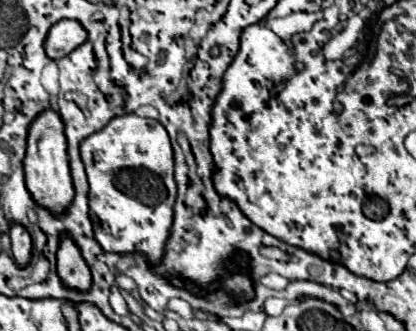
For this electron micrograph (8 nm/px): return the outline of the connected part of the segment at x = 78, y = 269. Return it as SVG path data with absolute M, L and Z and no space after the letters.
M71 235L61 237L61 245L57 249L57 273L67 287L75 289L91 287L91 271L83 261L81 251L71 239Z

